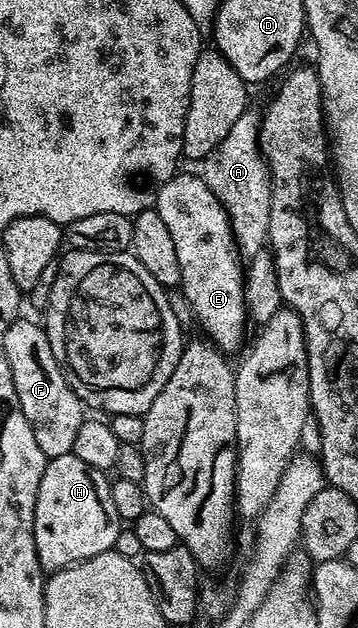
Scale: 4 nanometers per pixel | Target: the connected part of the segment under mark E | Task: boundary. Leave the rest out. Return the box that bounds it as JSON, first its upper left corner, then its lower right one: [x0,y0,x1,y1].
[155,171,244,354]

